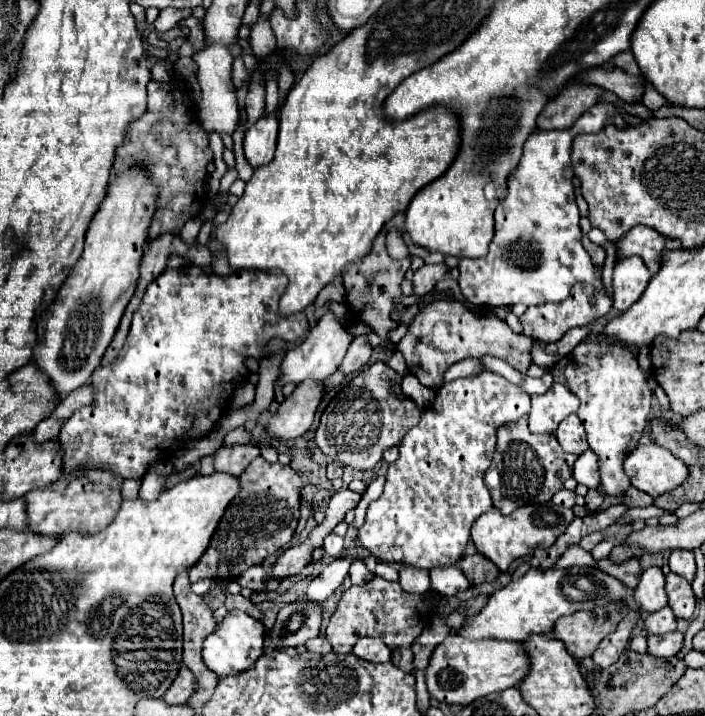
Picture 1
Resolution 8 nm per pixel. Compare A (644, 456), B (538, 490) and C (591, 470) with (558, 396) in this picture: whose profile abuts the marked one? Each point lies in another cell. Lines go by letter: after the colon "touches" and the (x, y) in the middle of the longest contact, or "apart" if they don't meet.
A: apart
B: touches (534, 431)
C: apart

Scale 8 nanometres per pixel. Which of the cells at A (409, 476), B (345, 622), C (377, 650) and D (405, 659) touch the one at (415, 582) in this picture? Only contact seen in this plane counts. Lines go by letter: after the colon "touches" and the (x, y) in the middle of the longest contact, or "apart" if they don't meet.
A: touches (414, 567)
B: touches (411, 592)
C: apart
D: apart

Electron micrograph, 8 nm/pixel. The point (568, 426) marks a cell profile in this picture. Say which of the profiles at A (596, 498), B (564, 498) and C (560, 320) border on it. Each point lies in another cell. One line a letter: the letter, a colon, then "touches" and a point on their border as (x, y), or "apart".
A: apart
B: apart
C: apart

